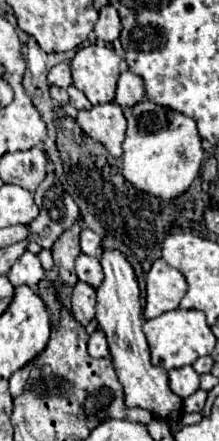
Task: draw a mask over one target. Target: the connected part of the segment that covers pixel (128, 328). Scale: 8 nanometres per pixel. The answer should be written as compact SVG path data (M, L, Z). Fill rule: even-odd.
M106 250L100 256L100 264L104 268L104 282L96 290L96 294L98 294L96 320L108 338L112 366L116 370L120 384L124 386L126 406L144 408L144 410L152 412L154 418L168 422L168 424L178 422L184 414L182 398L170 390L168 372L164 368L152 366L152 362L150 362L148 342L142 332L142 318L140 318L142 304L140 304L140 290L138 290L136 274L134 274L132 266L128 264L128 260L116 250Z

